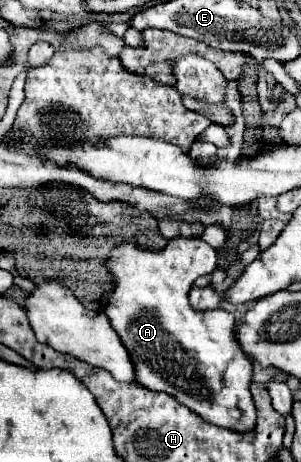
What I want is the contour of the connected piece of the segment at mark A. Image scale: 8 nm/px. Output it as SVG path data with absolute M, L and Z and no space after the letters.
M175 238L157 252L139 248L135 240L125 240L111 250L105 266L113 276L115 288L103 312L113 330L117 330L117 336L121 336L121 344L129 350L129 358L133 358L137 382L149 390L175 396L183 406L215 426L235 432L253 430L257 420L255 404L249 392L253 364L235 340L235 318L221 306L213 310L195 310L189 302L189 282L195 282L199 276L211 274L217 268L217 252L199 238Z

